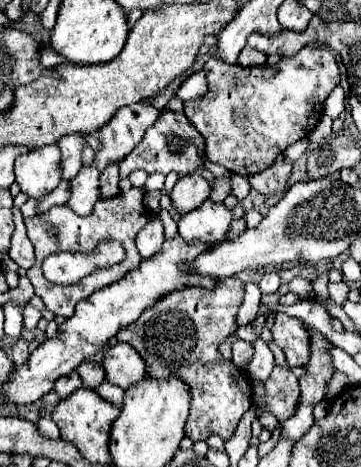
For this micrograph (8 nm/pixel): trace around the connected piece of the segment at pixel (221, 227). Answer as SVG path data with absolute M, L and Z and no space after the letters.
M208 198L208 202L204 202L204 206L198 206L196 210L184 214L178 220L178 234L186 240L202 240L206 244L214 244L220 242L222 238L226 238L224 234L228 232L228 226L234 218L238 218L242 214L242 208L236 206L232 210L228 210L224 204L212 202Z

